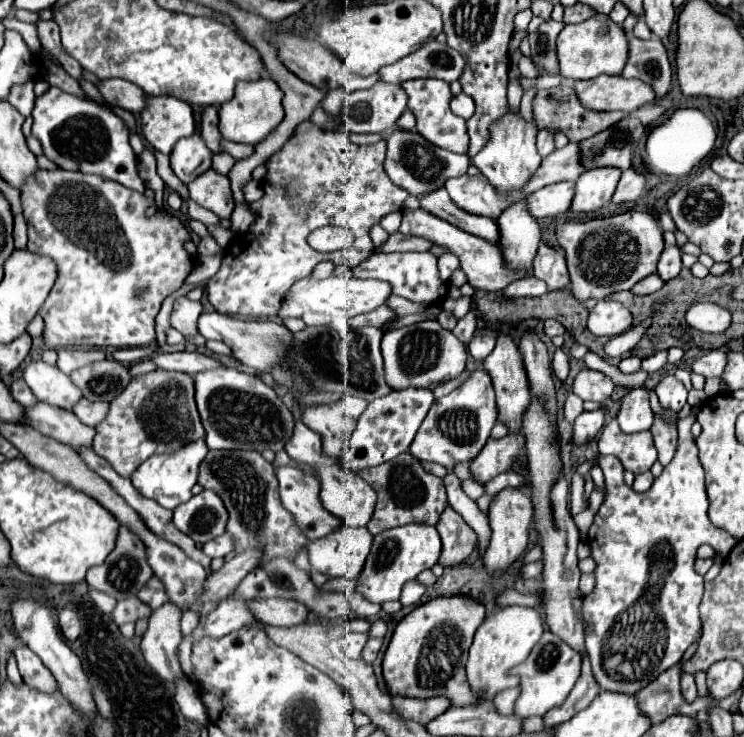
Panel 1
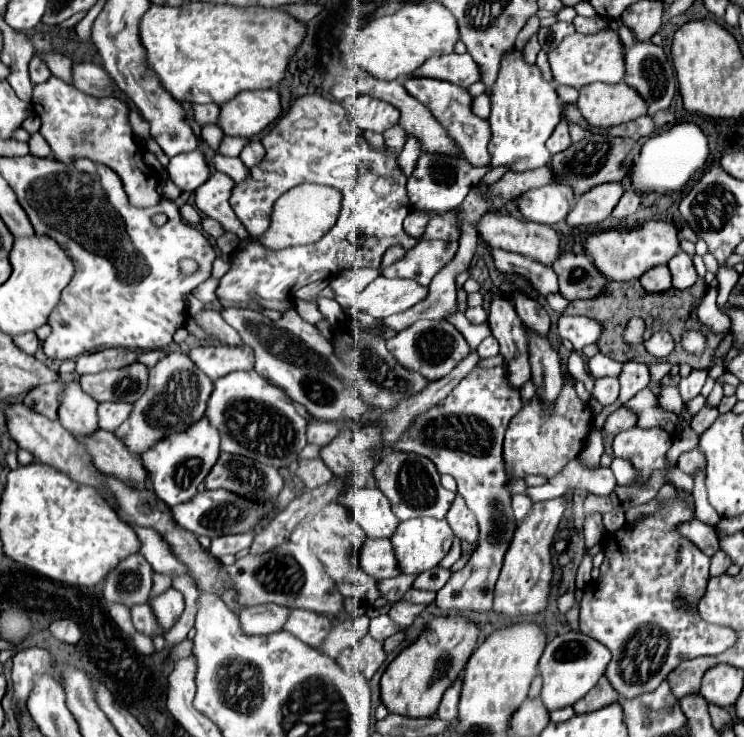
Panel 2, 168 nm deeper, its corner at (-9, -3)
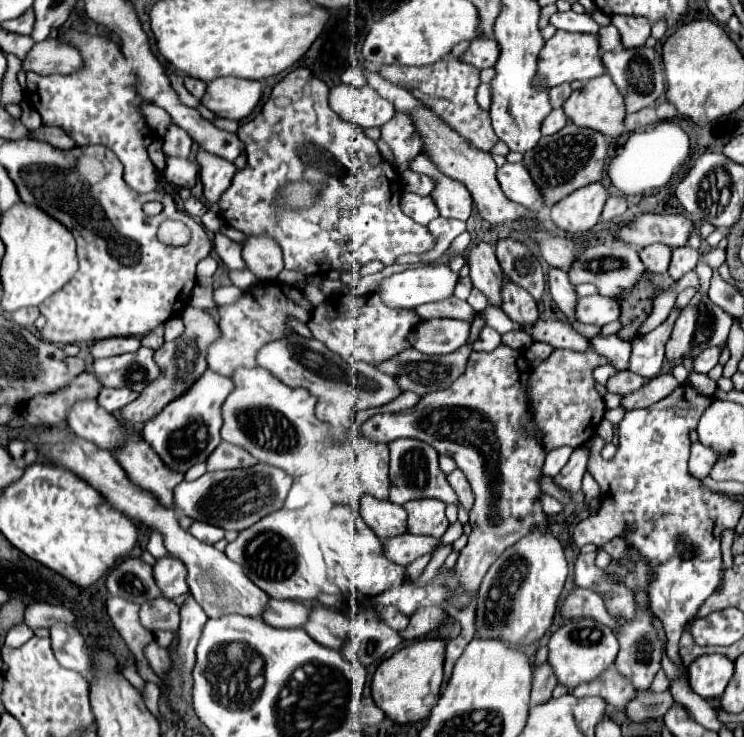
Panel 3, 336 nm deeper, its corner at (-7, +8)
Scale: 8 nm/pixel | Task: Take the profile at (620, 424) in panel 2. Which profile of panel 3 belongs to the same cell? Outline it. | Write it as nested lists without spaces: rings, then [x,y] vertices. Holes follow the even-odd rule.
[[[659,374],[653,380],[647,380],[639,390],[627,394],[621,400],[621,408],[625,408],[625,412],[635,410],[635,408],[647,408],[663,398],[667,398],[675,388],[679,388],[679,382],[675,380],[675,376],[669,374]]]

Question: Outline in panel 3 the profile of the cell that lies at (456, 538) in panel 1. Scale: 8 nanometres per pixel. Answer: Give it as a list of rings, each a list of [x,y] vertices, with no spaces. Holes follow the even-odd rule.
[[[453,470],[453,472],[447,476],[447,480],[449,480],[451,488],[453,488],[455,494],[457,494],[457,504],[459,504],[465,512],[469,512],[471,506],[473,506],[473,492],[471,492],[471,486],[469,486],[467,478],[463,476],[463,472]]]

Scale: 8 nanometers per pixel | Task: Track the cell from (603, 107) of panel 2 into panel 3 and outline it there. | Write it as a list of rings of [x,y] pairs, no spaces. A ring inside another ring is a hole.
[[[607,74],[593,78],[585,82],[581,90],[575,90],[563,110],[577,126],[595,128],[613,138],[623,134],[625,98]]]

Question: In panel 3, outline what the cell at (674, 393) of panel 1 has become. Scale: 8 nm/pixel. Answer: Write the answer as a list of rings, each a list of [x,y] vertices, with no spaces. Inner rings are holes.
[[[717,346],[703,350],[703,352],[695,358],[693,370],[695,370],[695,372],[701,372],[701,374],[707,374],[707,372],[717,364],[719,354],[721,354],[721,348],[717,348]]]

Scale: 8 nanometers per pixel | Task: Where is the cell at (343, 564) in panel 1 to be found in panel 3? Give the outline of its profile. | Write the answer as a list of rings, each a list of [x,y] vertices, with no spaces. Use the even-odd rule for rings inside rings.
[[[399,534],[391,536],[383,542],[383,556],[399,566],[411,564],[415,558],[423,554],[431,554],[431,550],[439,544],[439,540],[431,540],[431,536],[411,536],[411,534]]]

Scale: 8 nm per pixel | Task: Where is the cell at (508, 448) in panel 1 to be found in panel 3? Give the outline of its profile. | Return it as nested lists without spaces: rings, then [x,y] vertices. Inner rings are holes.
[[[553,350],[553,354],[533,370],[527,384],[527,402],[531,408],[529,412],[533,412],[533,420],[539,428],[545,454],[561,446],[579,448],[595,434],[593,414],[597,410],[597,426],[605,414],[603,398],[593,388],[593,368],[597,368],[599,362],[607,364],[607,358],[599,356],[595,350]]]

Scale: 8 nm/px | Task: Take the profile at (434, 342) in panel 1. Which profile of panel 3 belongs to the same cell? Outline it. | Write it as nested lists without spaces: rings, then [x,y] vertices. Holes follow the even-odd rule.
[[[453,318],[421,320],[409,334],[409,344],[429,356],[449,354],[465,346],[469,338],[469,322]]]

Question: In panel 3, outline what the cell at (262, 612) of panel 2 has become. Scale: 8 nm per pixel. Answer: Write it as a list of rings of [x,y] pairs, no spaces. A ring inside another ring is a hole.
[[[269,598],[261,612],[261,618],[275,628],[299,628],[307,620],[307,606],[297,600],[277,600]]]

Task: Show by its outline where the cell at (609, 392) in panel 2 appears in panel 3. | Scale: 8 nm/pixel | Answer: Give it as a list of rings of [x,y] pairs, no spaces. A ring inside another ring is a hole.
[[[627,370],[627,372],[617,372],[615,376],[611,376],[607,380],[605,388],[607,388],[607,392],[617,392],[617,394],[625,396],[625,394],[641,388],[643,382],[645,382],[645,378],[641,378],[641,376],[637,376],[637,374]]]

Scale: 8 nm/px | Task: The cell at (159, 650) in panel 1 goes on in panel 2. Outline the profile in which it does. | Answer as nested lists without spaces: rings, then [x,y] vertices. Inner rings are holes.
[[[169,587],[169,591],[153,597],[153,599],[149,601],[149,605],[153,607],[157,621],[159,621],[159,625],[161,625],[165,631],[173,627],[173,623],[179,619],[179,615],[181,615],[183,609],[185,609],[185,601],[183,601],[181,591],[173,589],[173,587]]]

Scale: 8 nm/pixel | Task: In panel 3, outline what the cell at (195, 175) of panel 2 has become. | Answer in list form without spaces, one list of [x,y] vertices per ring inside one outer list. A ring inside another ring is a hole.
[[[167,158],[167,166],[163,170],[169,182],[173,182],[175,186],[183,186],[183,188],[195,186],[197,172],[199,172],[197,162],[189,158]]]

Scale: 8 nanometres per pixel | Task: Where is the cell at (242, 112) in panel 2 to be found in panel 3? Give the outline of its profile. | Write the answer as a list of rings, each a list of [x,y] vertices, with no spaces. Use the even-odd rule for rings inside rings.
[[[229,76],[227,80],[213,80],[207,86],[207,92],[201,102],[215,116],[239,122],[253,114],[261,96],[263,96],[261,82]]]

